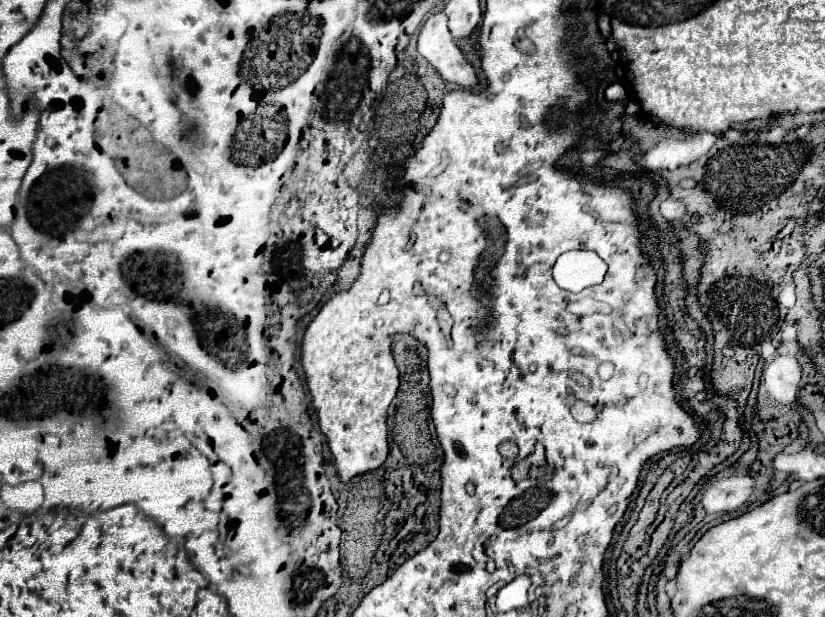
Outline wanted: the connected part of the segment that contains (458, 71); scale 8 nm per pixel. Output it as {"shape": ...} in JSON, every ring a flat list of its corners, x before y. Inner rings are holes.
{"shape":[[430,15,418,33,418,53,450,83,474,87,478,83,474,67,464,59,446,25,446,15]]}

